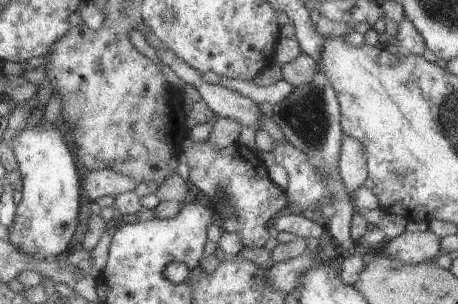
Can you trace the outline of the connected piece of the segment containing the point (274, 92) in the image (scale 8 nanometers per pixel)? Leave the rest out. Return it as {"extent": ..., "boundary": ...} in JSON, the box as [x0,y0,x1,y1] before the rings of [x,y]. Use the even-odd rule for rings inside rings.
{"extent":[218,77,294,104],"boundary":[[[223,77],[223,80],[218,82],[218,85],[222,85],[226,89],[230,89],[236,92],[242,92],[245,95],[250,94],[254,101],[270,101],[276,104],[282,99],[286,99],[294,92],[293,87],[288,81],[282,79],[281,81],[275,82],[267,87],[259,87],[254,82],[241,82],[238,79],[230,79]],[[228,79],[228,80],[227,80]]]}

